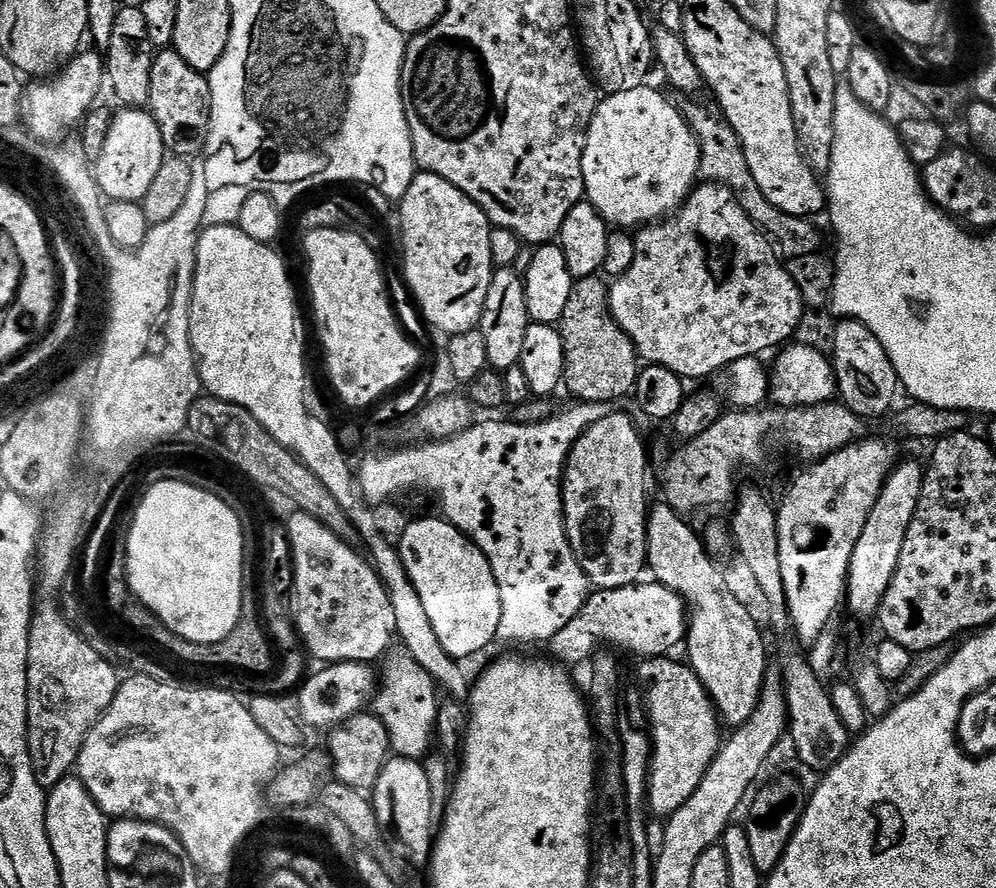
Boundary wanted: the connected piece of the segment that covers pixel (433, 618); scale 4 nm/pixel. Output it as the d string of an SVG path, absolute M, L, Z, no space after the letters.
M432 516L406 525L404 533L398 539L398 547L402 566L406 566L406 574L410 574L410 582L414 582L418 598L422 598L422 606L430 617L430 626L434 626L434 634L438 634L438 642L442 642L442 650L446 650L446 654L450 654L453 660L464 662L467 661L467 656L476 656L483 648L494 644L502 614L501 595L493 567L480 547L449 520L435 520Z

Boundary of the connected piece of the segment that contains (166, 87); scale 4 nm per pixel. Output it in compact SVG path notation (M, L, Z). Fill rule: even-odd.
M174 50L156 52L150 74L150 98L147 107L162 134L165 149L181 158L195 158L203 152L208 137L208 116L212 113L212 95L208 77L194 70Z

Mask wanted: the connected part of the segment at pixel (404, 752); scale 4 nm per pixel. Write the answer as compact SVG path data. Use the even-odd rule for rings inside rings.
M398 652L391 656L383 661L382 684L379 683L378 691L373 695L370 710L389 732L391 751L399 758L420 760L432 744L440 692L436 681L408 653Z

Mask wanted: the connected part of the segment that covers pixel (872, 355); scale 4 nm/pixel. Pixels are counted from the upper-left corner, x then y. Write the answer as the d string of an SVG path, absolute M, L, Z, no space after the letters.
M841 319L833 327L830 352L841 401L865 420L884 415L891 408L900 387L897 371L878 338L857 320Z

